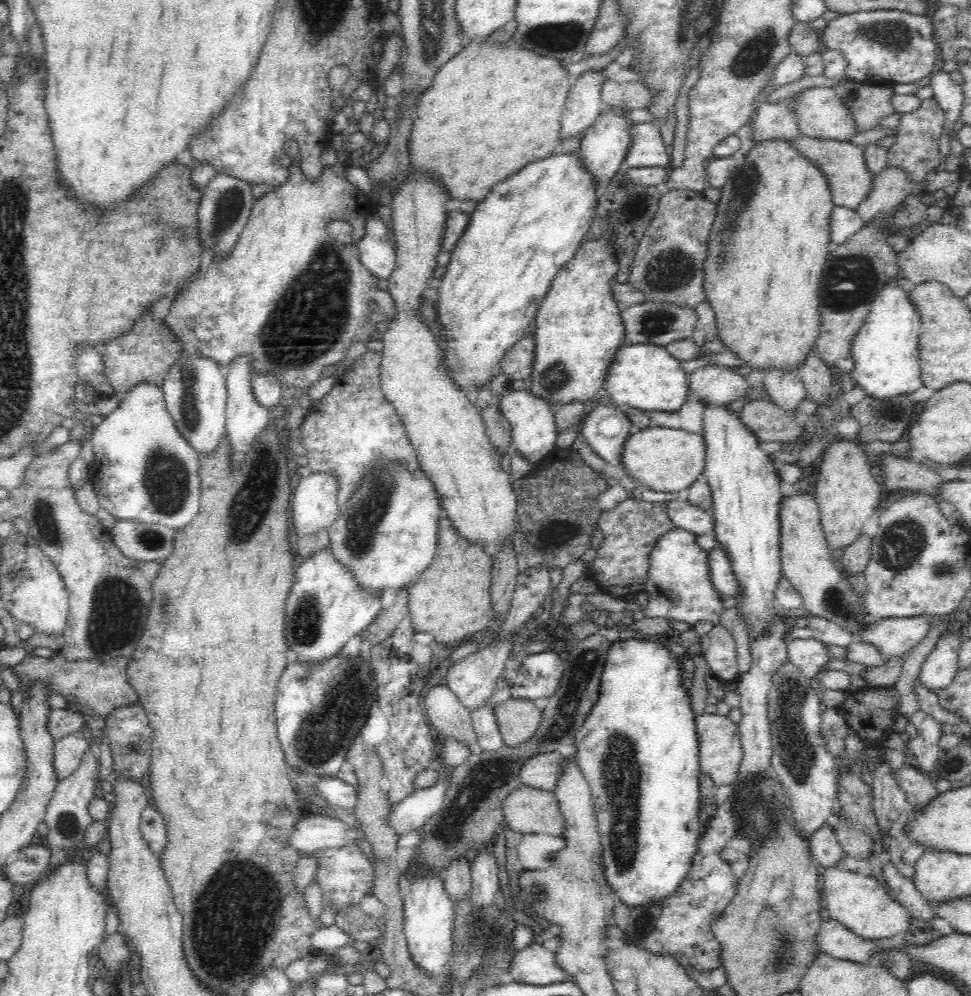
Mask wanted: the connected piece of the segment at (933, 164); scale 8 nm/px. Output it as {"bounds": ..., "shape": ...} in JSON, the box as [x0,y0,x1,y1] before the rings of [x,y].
{"bounds":[887,98,945,185],"shape":[[[934,98],[922,100],[920,106],[910,113],[900,113],[899,126],[894,128],[897,141],[887,150],[887,168],[903,168],[908,174],[908,183],[920,185],[926,181],[927,175],[940,167],[938,144],[944,129],[945,113]]]}

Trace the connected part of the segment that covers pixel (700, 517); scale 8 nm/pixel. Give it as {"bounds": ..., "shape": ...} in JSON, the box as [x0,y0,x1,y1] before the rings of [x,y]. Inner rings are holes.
{"bounds":[663,497,714,536],"shape":[[[672,497],[667,503],[663,503],[663,512],[668,515],[668,519],[672,520],[675,527],[696,536],[706,531],[713,532],[714,518],[711,510],[706,512],[692,506],[688,501]]]}

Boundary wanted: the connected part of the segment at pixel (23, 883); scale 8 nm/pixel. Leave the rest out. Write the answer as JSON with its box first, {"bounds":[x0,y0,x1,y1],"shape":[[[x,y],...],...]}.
{"bounds":[1,845,51,888],"shape":[[[28,845],[18,851],[18,858],[5,863],[1,874],[12,885],[26,888],[46,876],[49,870],[51,849],[46,846]]]}

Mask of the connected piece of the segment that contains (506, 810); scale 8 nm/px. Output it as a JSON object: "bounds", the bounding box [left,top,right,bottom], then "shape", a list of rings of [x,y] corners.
{"bounds":[503,786,564,836],"shape":[[[523,786],[504,800],[503,817],[508,828],[519,833],[542,833],[560,836],[564,817],[551,791]]]}

